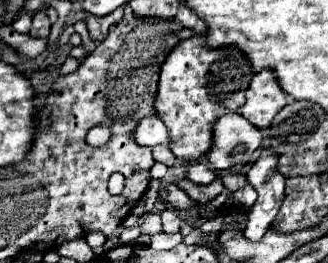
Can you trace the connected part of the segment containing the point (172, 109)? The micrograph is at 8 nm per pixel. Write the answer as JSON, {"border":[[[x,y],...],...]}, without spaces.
{"border":[[[192,36],[178,42],[160,68],[154,110],[168,128],[170,150],[180,160],[196,160],[210,150],[212,124],[226,112],[236,112],[244,104],[244,92],[252,80],[246,56],[236,48],[206,48],[206,36]]]}

